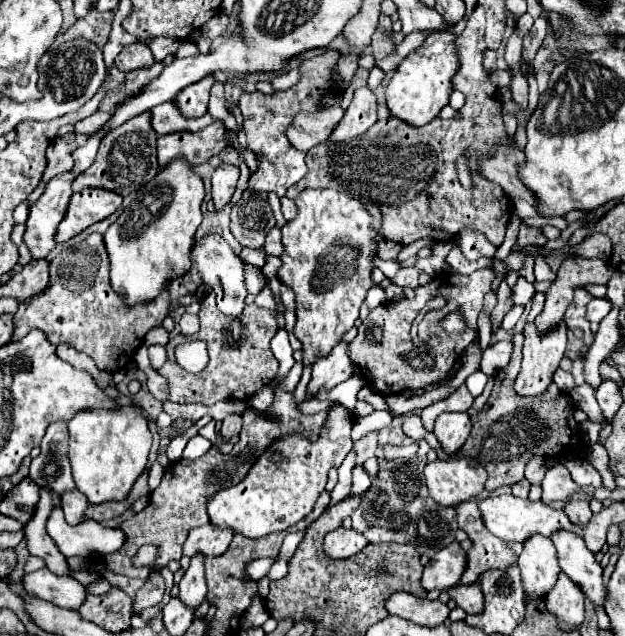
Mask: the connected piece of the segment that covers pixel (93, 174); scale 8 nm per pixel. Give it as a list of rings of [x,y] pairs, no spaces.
[[[140,113],[138,117],[132,117],[118,129],[110,131],[98,149],[96,161],[80,173],[72,189],[82,191],[86,187],[102,187],[102,189],[114,189],[114,193],[120,193],[122,197],[130,195],[132,191],[138,191],[146,181],[150,181],[158,173],[158,159],[156,159],[156,131],[152,129],[152,113]]]

